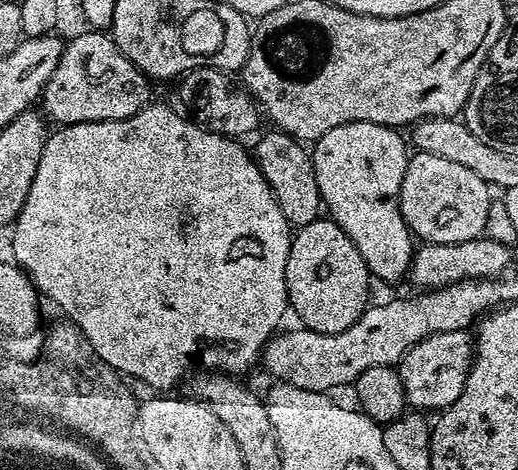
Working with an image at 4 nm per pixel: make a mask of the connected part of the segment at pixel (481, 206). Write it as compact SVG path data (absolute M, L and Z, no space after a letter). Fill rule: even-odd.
M414 152L406 163L398 199L400 212L415 239L426 244L456 244L485 235L492 190L476 172L461 164L444 160L444 156Z

